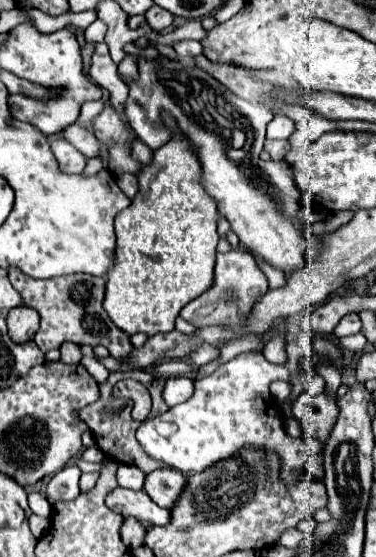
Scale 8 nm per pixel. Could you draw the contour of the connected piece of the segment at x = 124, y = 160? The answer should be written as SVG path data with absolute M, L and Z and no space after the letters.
M109 101L105 103L105 109L93 119L93 131L97 141L105 143L109 149L109 171L135 175L143 167L131 157L131 143L135 139L135 133L129 131Z

